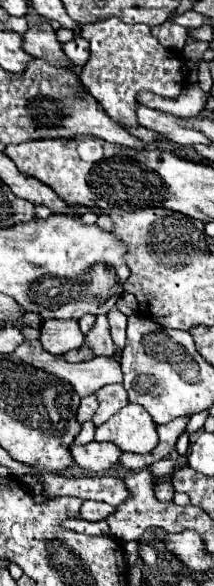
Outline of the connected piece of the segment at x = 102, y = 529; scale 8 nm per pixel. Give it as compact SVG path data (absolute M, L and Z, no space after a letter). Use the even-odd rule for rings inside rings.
M79 519L79 527L77 527L77 531L87 533L87 535L109 535L109 525L107 525L107 521L87 523L87 521Z

